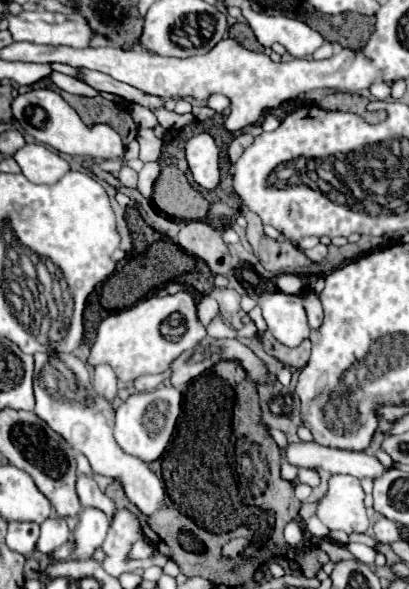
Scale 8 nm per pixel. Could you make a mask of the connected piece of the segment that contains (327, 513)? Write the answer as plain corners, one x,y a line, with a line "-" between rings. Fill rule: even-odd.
334,474
328,482
328,492
318,504
318,518
332,530
346,534
366,532
370,522
364,508
364,490
354,476

